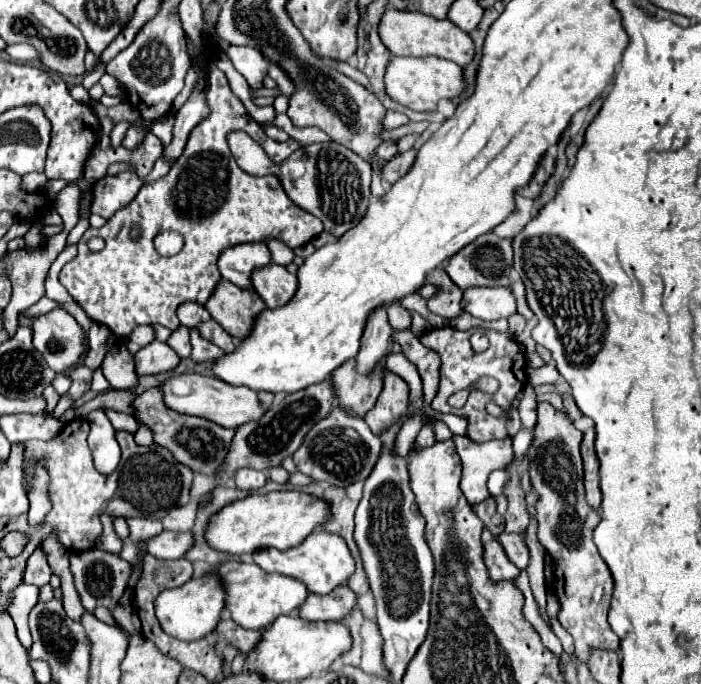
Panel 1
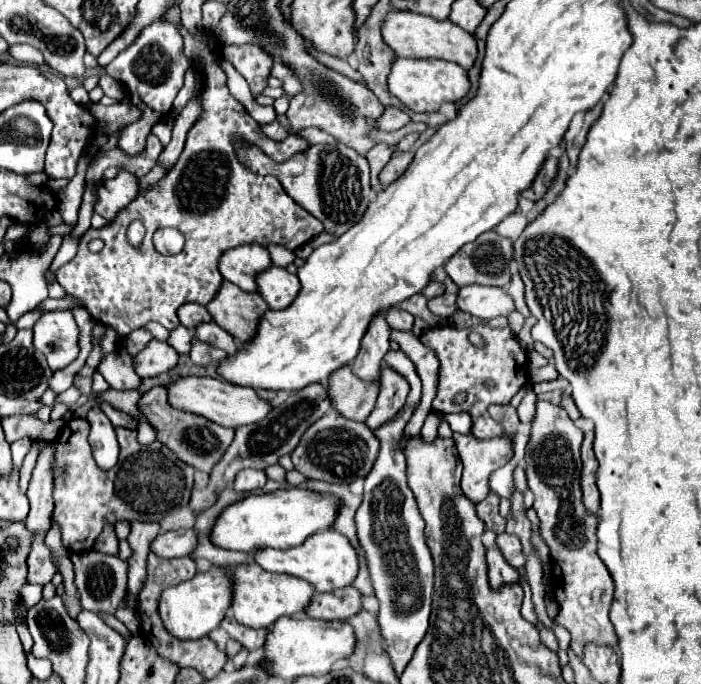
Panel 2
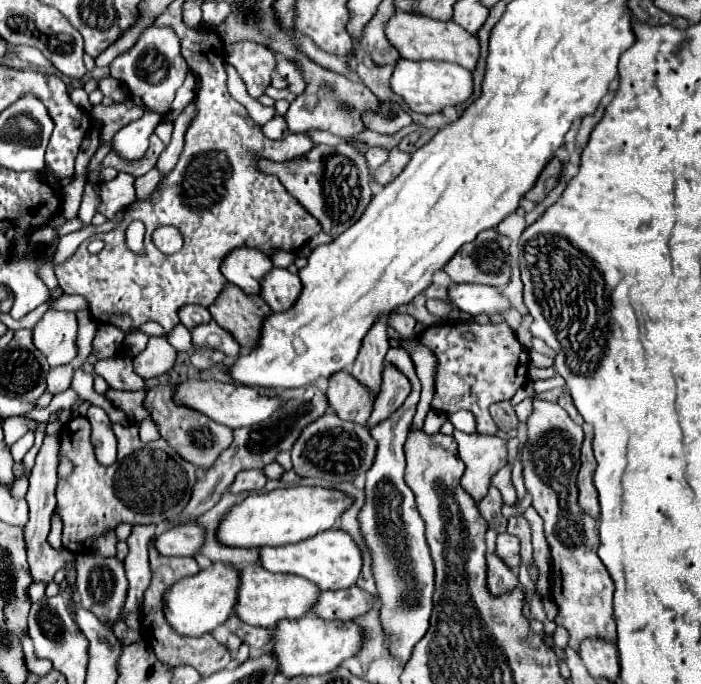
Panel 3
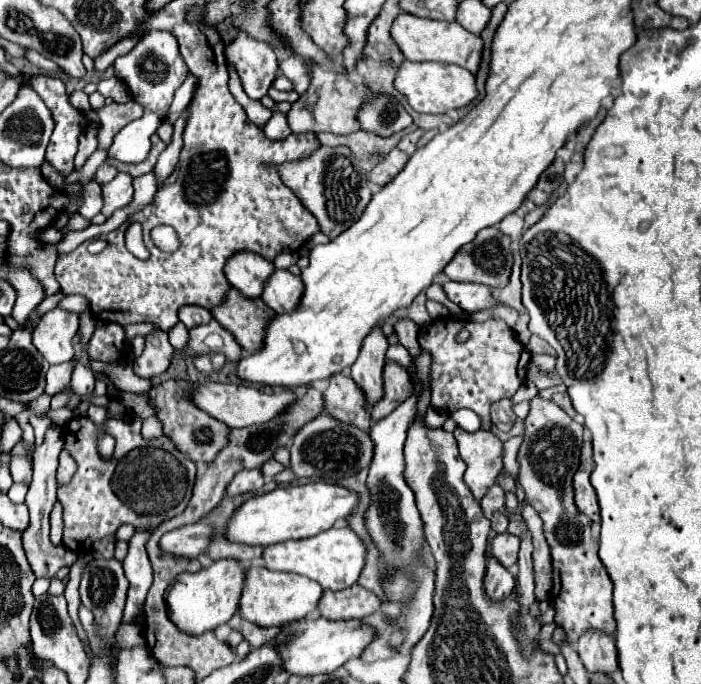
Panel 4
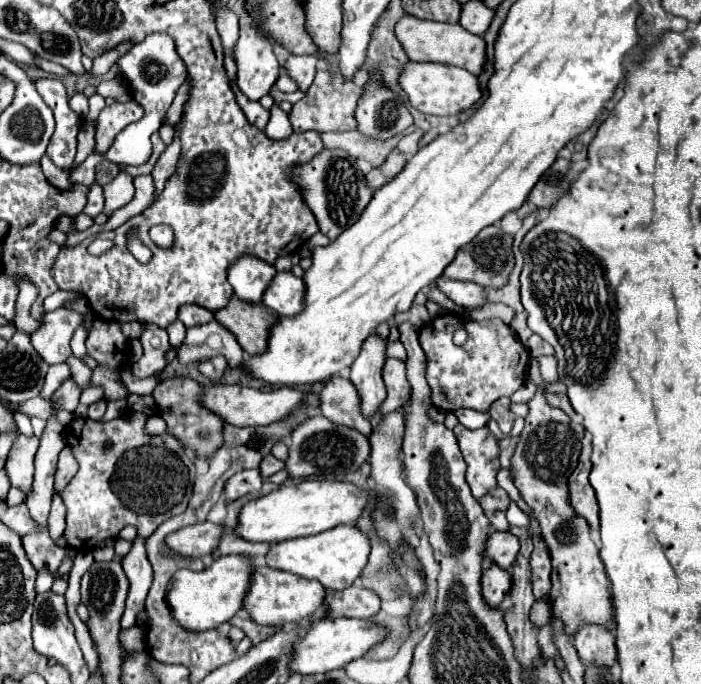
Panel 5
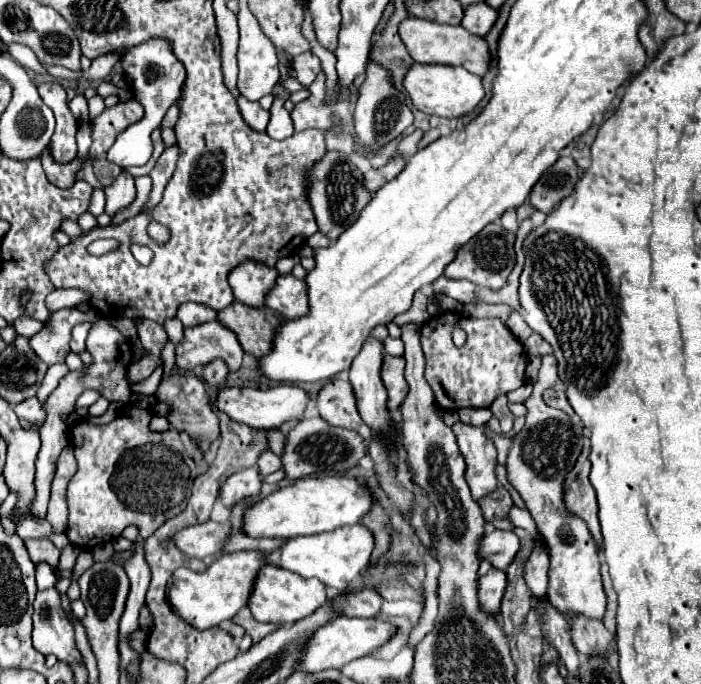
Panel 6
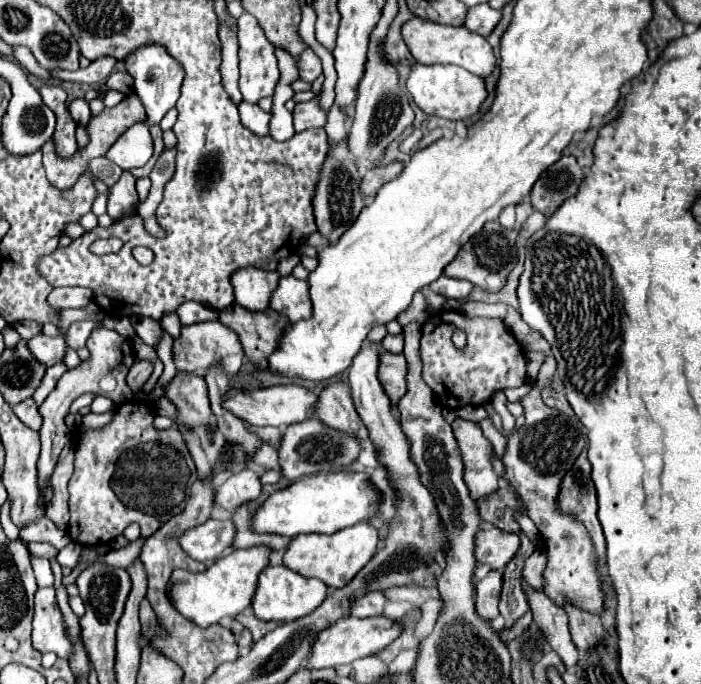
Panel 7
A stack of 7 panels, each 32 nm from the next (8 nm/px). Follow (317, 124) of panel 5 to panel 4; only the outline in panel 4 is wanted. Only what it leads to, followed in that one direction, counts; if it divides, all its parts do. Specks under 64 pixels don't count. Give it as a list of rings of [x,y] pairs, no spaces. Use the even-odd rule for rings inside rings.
[[[312,68],[312,84],[308,90],[292,104],[286,114],[292,132],[332,132],[346,136],[350,132],[358,132],[360,124],[356,124],[356,108],[368,100],[368,88],[364,84],[350,82],[344,74],[336,74],[324,68]]]

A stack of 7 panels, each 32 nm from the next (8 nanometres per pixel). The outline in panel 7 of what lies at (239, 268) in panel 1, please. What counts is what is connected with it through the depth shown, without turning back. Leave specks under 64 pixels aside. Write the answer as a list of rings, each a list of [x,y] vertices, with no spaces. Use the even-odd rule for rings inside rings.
[[[240,268],[232,274],[236,302],[248,310],[268,308],[272,290],[278,284],[278,272],[264,272],[262,268]]]

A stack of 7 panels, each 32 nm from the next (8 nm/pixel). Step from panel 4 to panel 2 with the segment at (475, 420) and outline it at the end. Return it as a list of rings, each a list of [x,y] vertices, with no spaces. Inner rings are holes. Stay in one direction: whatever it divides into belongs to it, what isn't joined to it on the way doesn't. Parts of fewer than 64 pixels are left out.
[[[462,412],[462,416],[456,416],[456,414],[446,414],[444,420],[450,424],[452,432],[460,432],[460,434],[468,434],[470,432],[470,416]]]

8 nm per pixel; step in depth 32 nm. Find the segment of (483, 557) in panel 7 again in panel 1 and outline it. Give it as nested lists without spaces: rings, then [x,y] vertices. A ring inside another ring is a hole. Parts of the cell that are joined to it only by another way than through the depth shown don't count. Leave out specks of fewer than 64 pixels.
[[[502,532],[500,536],[500,542],[504,546],[504,552],[506,556],[512,560],[512,564],[520,570],[524,570],[528,564],[530,564],[530,550],[528,550],[528,544],[526,544],[526,534],[508,534],[508,532]]]

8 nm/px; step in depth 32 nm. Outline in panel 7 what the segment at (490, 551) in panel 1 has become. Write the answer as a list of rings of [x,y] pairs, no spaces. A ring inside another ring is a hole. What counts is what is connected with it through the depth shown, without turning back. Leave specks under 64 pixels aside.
[[[490,570],[478,584],[476,584],[476,610],[482,618],[494,620],[498,616],[498,602],[502,594],[502,572]]]

